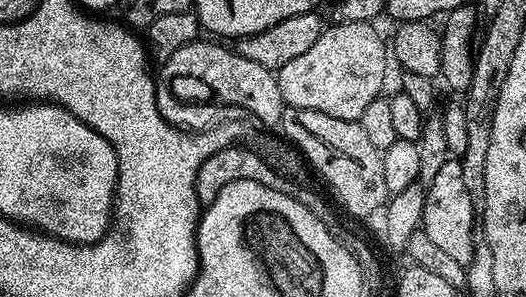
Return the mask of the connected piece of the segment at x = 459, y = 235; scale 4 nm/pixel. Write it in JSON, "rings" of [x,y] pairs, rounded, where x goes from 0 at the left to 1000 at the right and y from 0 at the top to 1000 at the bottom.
{"rings":[[[850,532],[846,556],[829,582],[827,606],[810,630],[798,771],[814,785],[814,801],[865,879],[875,879],[882,892],[897,879],[905,815],[905,795],[901,795],[901,778],[905,791],[905,690],[890,650],[882,609],[882,569],[869,532]]]}

